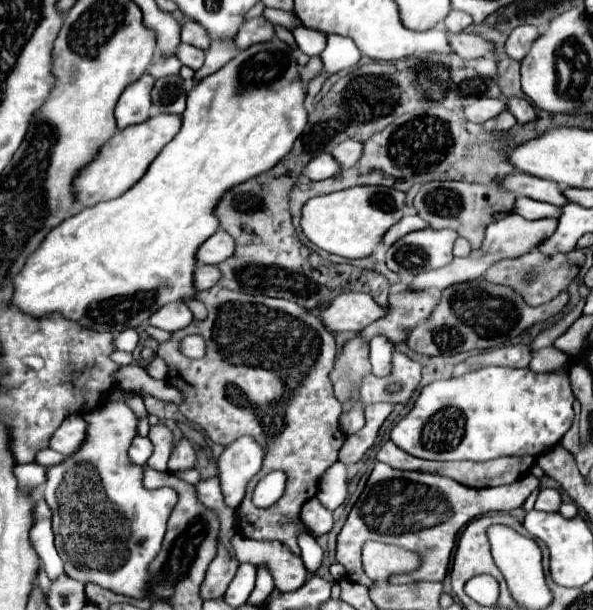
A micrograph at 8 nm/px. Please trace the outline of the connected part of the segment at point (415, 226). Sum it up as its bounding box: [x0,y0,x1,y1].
[384,216,428,246]

